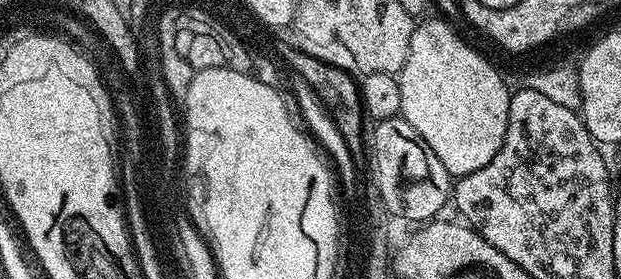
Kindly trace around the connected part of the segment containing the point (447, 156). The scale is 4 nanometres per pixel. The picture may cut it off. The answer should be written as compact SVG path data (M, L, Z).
M425 18L414 27L407 50L407 62L401 68L401 116L423 134L427 146L435 150L435 158L443 162L450 177L460 178L475 170L483 170L491 158L503 146L509 121L510 89L505 89L505 80L468 44L460 40L441 20Z

